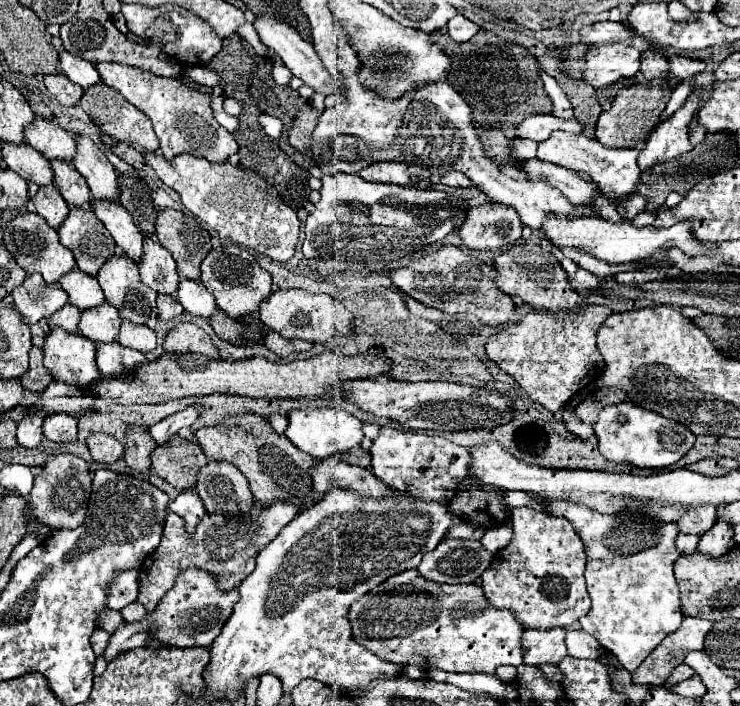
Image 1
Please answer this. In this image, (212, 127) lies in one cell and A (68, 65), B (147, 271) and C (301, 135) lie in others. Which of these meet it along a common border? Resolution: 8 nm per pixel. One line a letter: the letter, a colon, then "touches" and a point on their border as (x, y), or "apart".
A: touches (98, 73)
B: apart
C: apart

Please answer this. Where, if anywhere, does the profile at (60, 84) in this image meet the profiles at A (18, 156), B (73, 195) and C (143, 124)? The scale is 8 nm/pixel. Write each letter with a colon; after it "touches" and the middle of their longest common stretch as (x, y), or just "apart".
A: apart
B: apart
C: touches (83, 96)

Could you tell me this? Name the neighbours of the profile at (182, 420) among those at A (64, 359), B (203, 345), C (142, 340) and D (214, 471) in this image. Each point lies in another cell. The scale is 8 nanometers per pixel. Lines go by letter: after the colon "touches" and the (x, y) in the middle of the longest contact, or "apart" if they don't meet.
A: apart
B: apart
C: apart
D: apart

